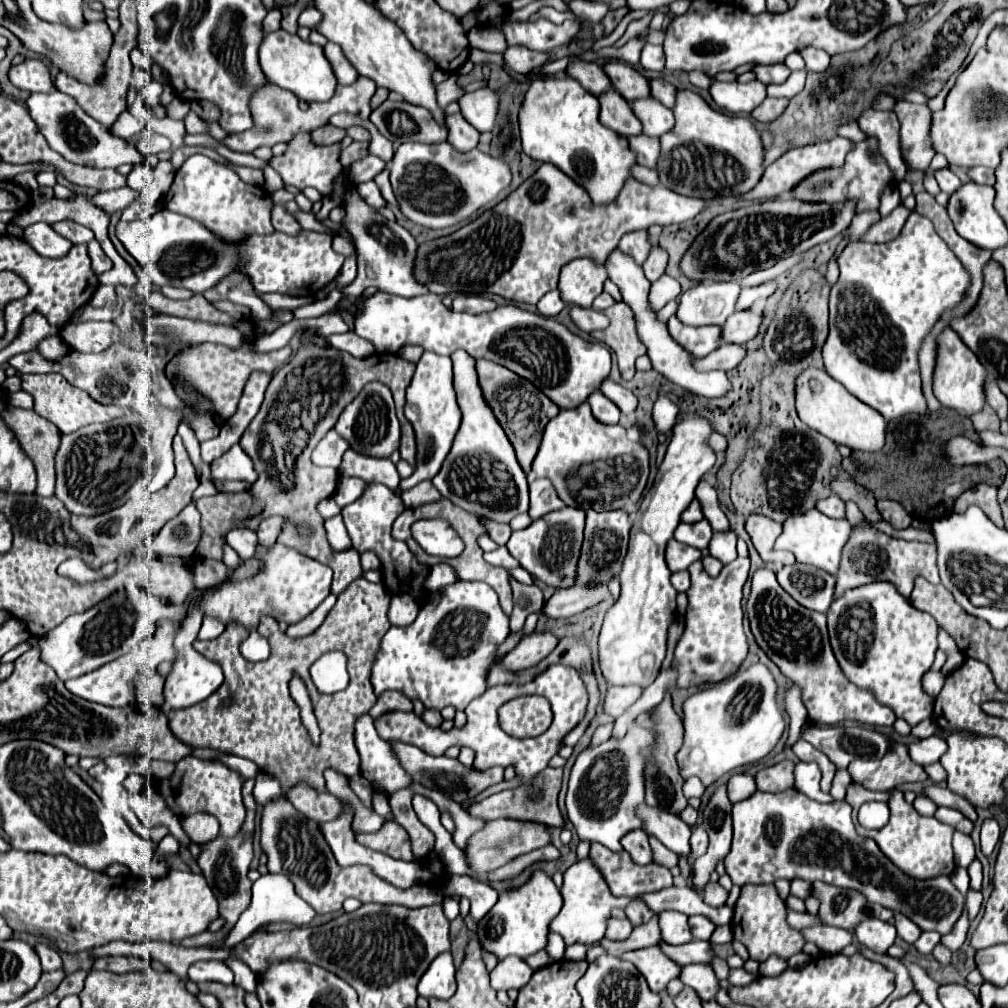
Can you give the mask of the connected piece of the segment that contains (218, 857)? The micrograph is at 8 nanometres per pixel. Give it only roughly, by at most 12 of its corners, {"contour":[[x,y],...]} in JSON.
{"contour":[[243,785],[247,821],[231,841],[209,841],[197,859],[225,925],[175,945],[223,941],[251,901],[249,865],[257,803]]}

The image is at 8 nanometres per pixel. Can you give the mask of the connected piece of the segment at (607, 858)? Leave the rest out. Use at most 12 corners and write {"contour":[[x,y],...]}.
{"contour":[[591,843],[615,897],[639,897],[673,885],[657,863],[639,867],[625,851]]}

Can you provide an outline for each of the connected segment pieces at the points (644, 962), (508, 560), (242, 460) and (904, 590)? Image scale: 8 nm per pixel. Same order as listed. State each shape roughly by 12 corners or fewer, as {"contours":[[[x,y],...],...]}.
{"contours":[[[659,945],[621,955],[661,993],[681,977],[681,965]],[[505,545],[485,552],[487,563],[496,564],[507,571],[520,566]],[[239,443],[211,463],[211,479],[257,481]],[[855,529],[835,597],[887,581],[909,599],[913,579],[941,583],[935,545]]]}

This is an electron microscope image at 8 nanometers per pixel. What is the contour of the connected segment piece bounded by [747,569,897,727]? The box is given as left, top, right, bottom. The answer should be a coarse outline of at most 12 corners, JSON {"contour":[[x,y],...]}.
{"contour":[[771,569],[747,601],[759,647],[799,685],[811,723],[891,727],[841,671],[825,615]]}

